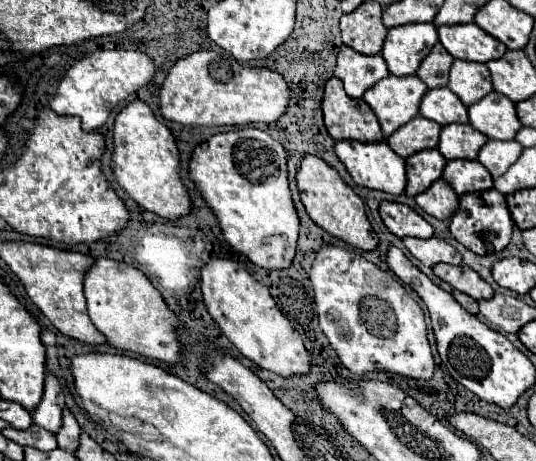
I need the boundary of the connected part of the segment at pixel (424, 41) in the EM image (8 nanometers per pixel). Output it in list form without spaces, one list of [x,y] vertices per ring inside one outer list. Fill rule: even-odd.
[[[408,23],[392,27],[384,39],[382,57],[392,75],[412,75],[436,41],[438,33],[432,23]]]

